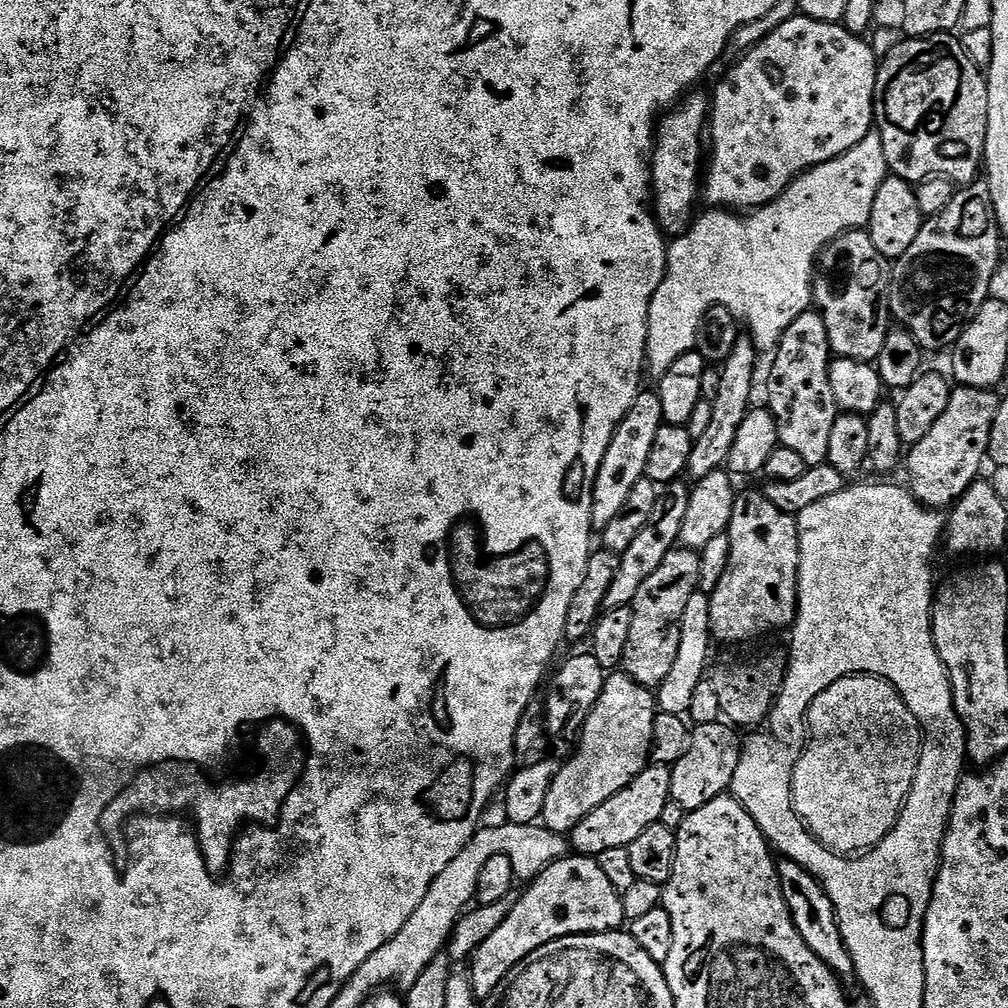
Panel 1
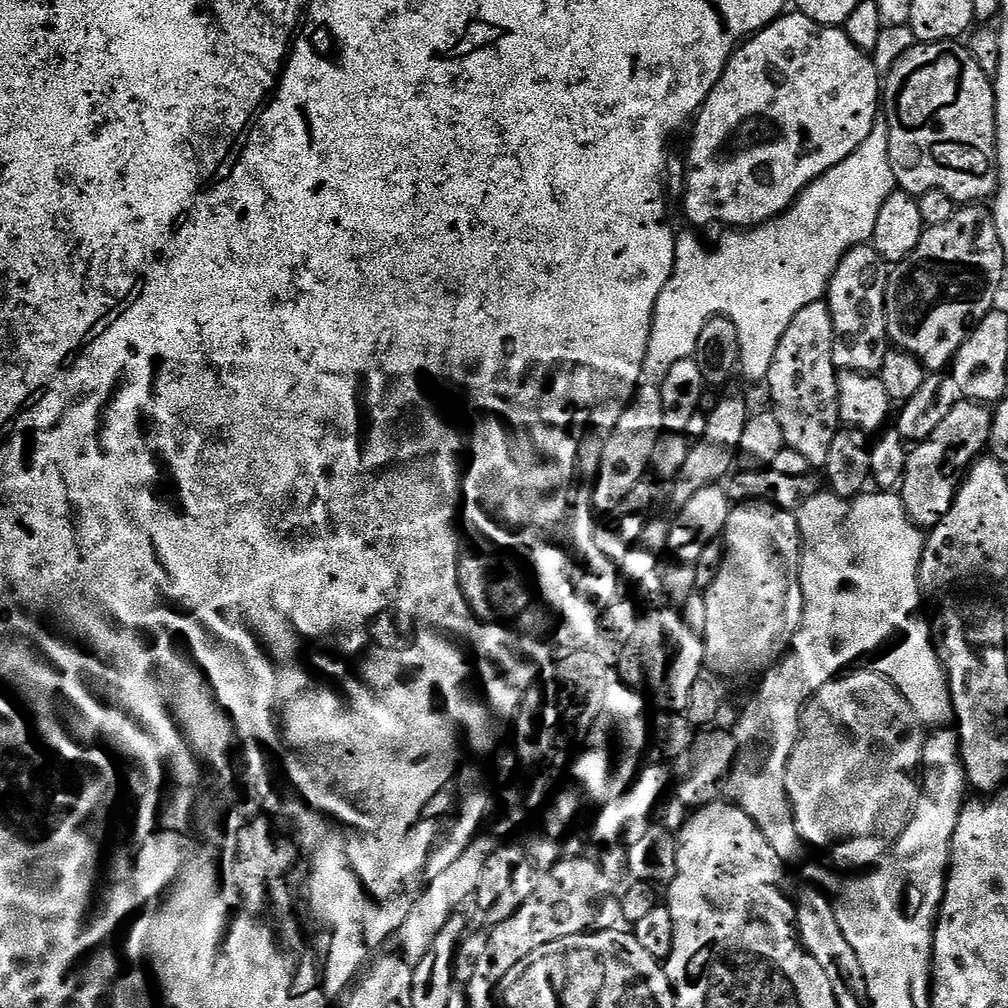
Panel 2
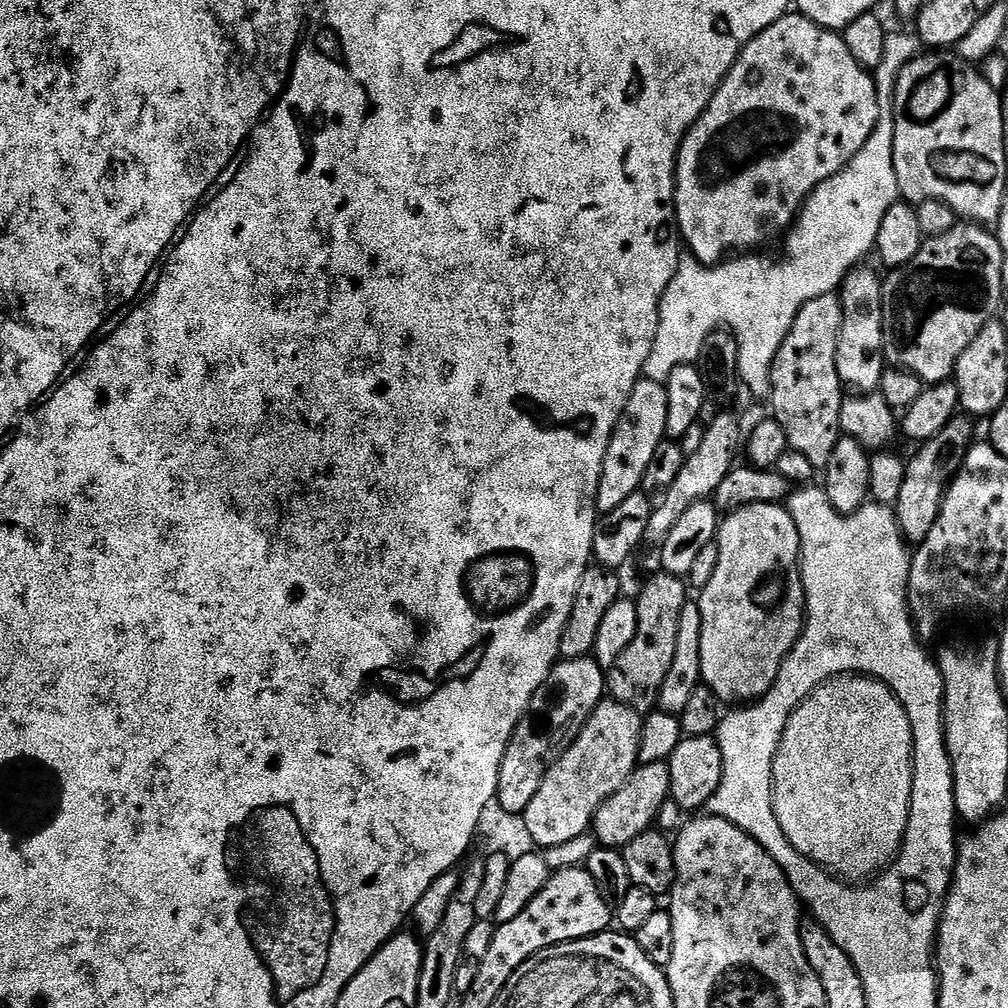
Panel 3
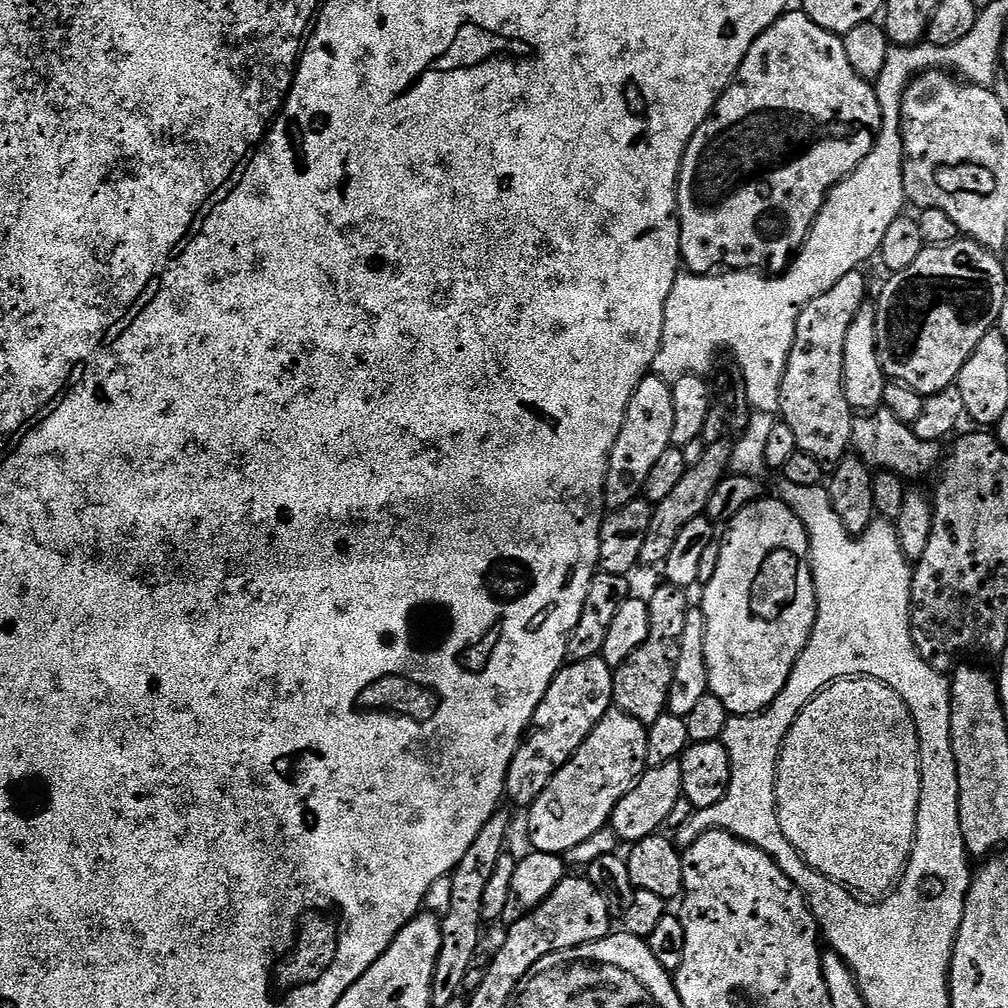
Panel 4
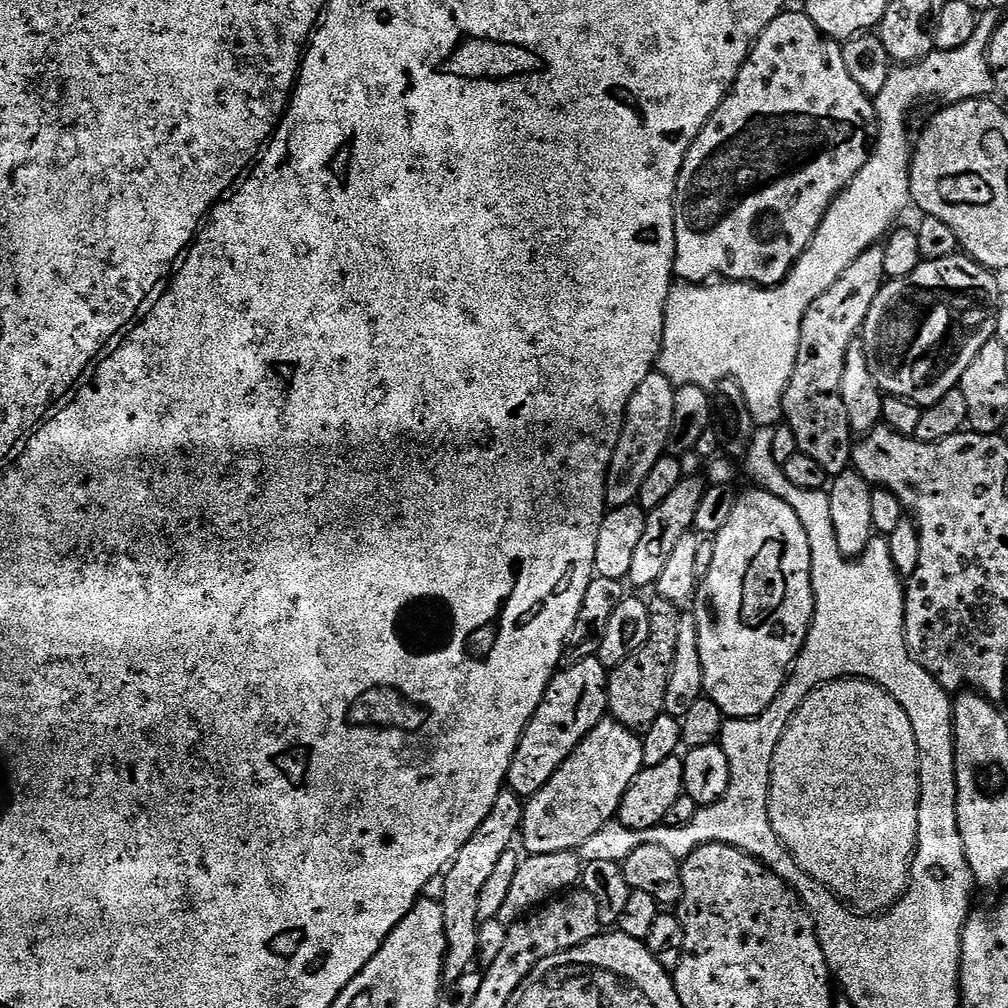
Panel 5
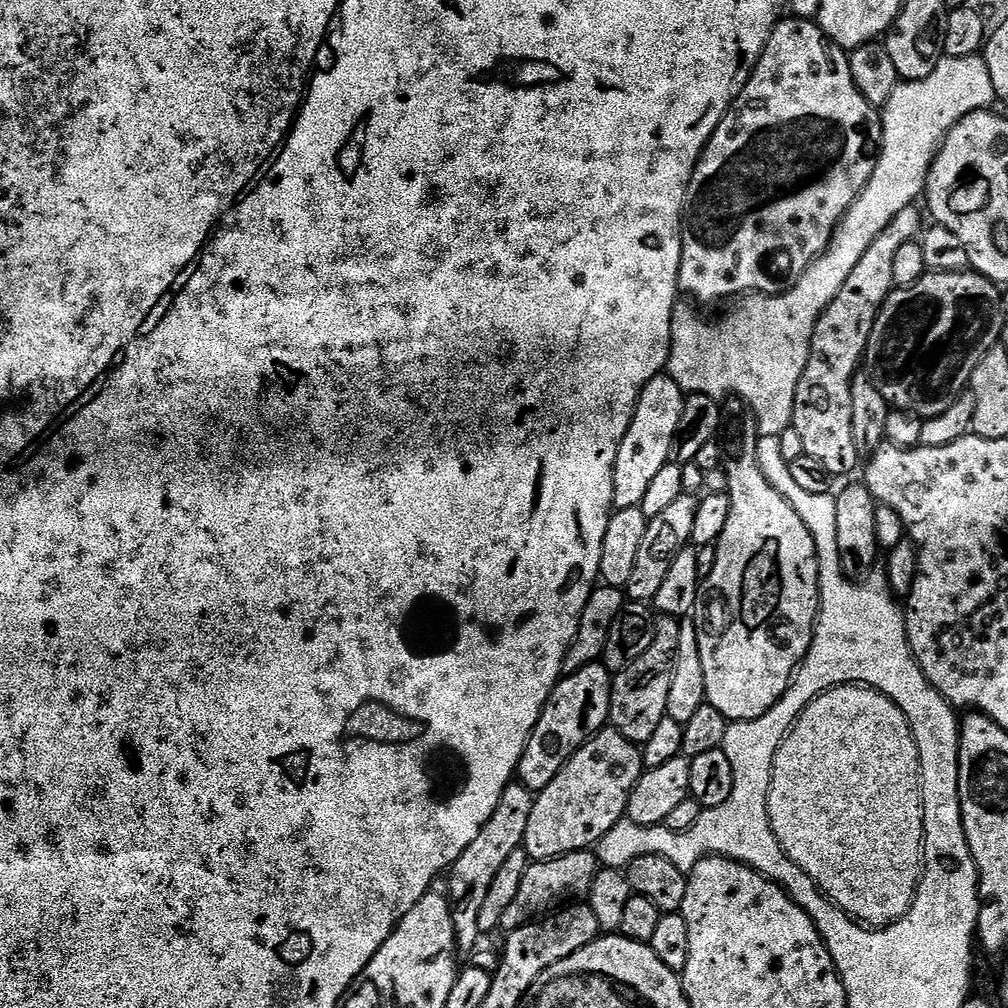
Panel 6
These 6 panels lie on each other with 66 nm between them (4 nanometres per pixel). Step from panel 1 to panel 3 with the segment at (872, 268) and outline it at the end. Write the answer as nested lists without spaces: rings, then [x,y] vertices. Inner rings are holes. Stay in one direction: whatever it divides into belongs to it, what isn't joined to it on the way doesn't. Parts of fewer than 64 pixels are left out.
[[[864,267],[853,268],[838,292],[840,305],[844,311],[838,338],[838,374],[841,381],[856,394],[875,393],[880,387],[886,367],[882,298],[880,297],[882,276],[874,269]]]

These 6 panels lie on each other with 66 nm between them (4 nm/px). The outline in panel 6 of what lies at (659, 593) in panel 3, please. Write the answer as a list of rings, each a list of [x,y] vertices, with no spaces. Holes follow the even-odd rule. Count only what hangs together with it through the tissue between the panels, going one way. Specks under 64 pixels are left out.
[[[660,616],[656,622],[656,637],[654,642],[650,642],[646,654],[642,654],[642,658],[634,658],[630,666],[613,675],[608,718],[611,727],[631,744],[642,746],[650,742],[654,729],[668,715],[666,698],[670,698],[670,678],[676,669],[679,633],[680,620],[677,617]]]

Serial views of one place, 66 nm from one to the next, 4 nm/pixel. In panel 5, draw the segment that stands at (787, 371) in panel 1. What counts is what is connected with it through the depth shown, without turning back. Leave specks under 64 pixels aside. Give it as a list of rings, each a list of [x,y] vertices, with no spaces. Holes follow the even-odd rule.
[[[883,247],[867,248],[849,266],[846,274],[842,274],[842,278],[838,278],[838,282],[834,282],[834,286],[830,286],[830,290],[822,294],[822,298],[812,303],[812,309],[808,311],[808,317],[804,319],[804,338],[800,342],[800,360],[796,363],[792,381],[784,395],[784,420],[787,428],[794,430],[799,452],[810,454],[810,458],[818,461],[832,478],[841,476],[843,472],[852,468],[854,433],[850,426],[846,402],[842,396],[842,378],[846,370],[848,352],[857,343],[866,318],[874,306],[874,300],[884,289],[885,283]]]

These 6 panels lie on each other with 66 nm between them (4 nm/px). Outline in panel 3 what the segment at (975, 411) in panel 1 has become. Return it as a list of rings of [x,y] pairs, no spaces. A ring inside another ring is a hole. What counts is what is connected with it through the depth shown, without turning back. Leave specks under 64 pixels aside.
[[[968,418],[951,420],[942,434],[923,441],[917,447],[920,449],[917,450],[916,457],[907,461],[906,479],[902,481],[902,494],[898,496],[894,511],[900,532],[909,545],[919,546],[926,538],[930,538],[930,530],[934,530],[934,522],[938,522],[948,486],[960,471],[966,454],[974,443],[971,423],[973,421]]]

